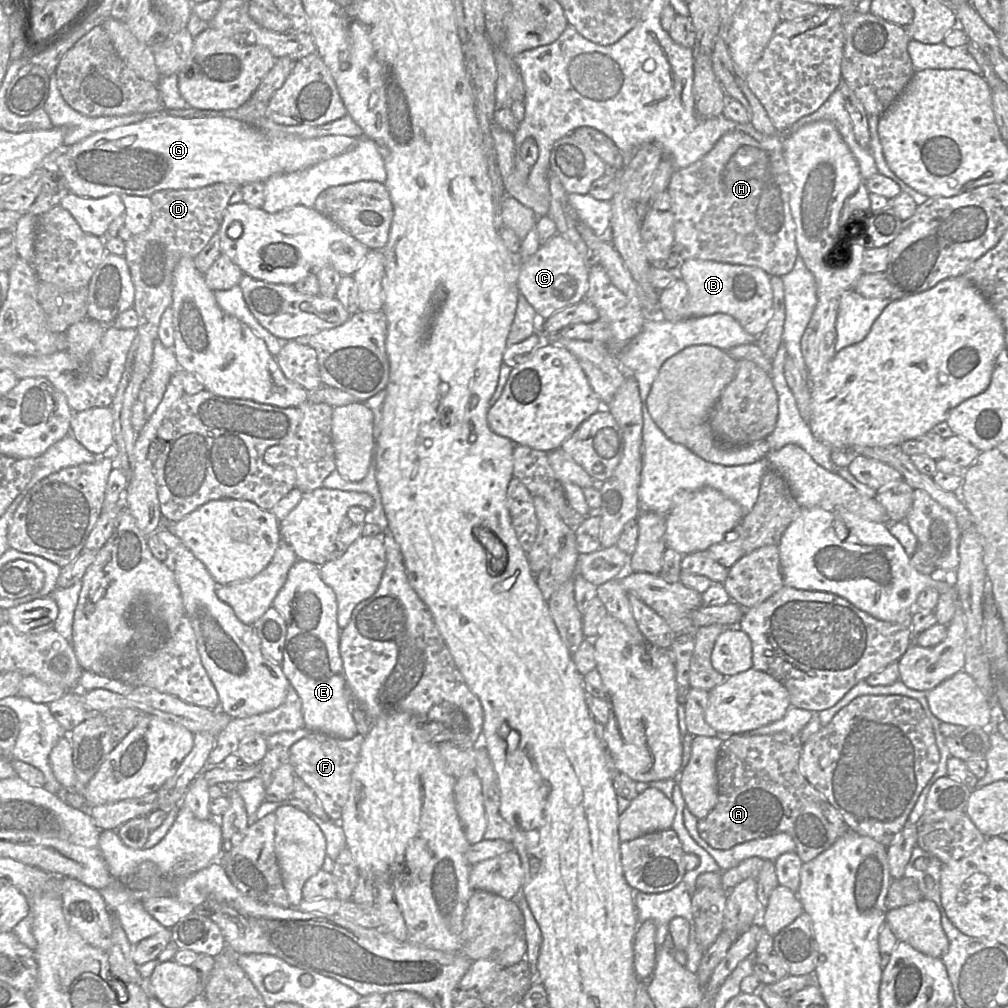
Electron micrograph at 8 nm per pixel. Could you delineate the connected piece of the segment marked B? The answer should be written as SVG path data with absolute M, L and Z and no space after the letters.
M688 259L678 267L678 277L682 279L689 291L688 318L701 318L716 313L724 313L736 319L743 329L753 335L760 336L765 330L773 311L773 292L771 277L761 268L747 265L736 265L700 259Z

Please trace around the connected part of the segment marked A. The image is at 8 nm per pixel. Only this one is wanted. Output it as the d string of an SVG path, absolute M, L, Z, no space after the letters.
M788 732L753 736L734 734L726 739L717 759L718 800L711 812L698 820L699 835L711 847L727 850L749 840L785 832L793 838L803 863L827 850L848 828L838 810L802 774L802 747L800 734Z

